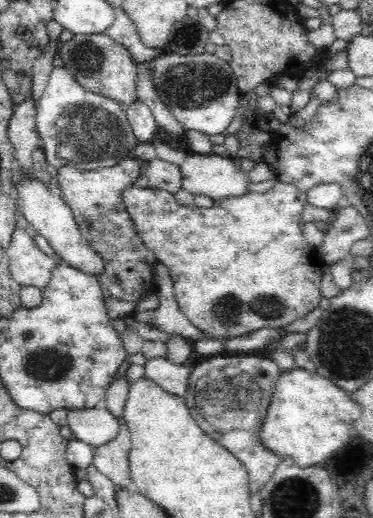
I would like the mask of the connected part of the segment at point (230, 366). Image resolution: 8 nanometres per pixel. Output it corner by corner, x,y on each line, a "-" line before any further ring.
215,354
192,366
187,394
183,397
188,412
197,422
201,431
208,434
215,442
218,442
242,462
242,466
247,469
250,492
253,494
260,492
261,488
265,486
265,482
269,482
269,478
281,460
275,453
267,450
259,438
259,431
266,420
276,380
281,374
277,363
271,358
262,358
257,355
247,355
241,358
241,356
235,355

